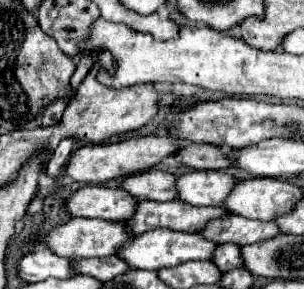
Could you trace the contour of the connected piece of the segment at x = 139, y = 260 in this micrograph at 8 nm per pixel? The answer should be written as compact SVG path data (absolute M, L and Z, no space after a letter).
M149 230L145 234L139 234L133 242L129 242L119 256L131 266L131 268L143 268L143 270L161 270L161 268L173 268L189 260L213 260L213 254L217 250L217 242L209 242L201 232L177 232L177 230Z

